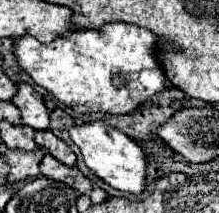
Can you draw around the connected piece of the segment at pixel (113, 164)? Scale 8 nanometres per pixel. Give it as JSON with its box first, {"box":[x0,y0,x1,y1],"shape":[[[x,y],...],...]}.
{"box":[69,119,145,193],"shape":[[[95,119],[83,125],[73,125],[69,127],[69,135],[73,143],[79,147],[85,165],[101,177],[105,183],[109,183],[113,189],[127,191],[127,193],[141,193],[145,185],[145,155],[141,147],[123,131],[117,127],[111,127],[103,119]]]}

